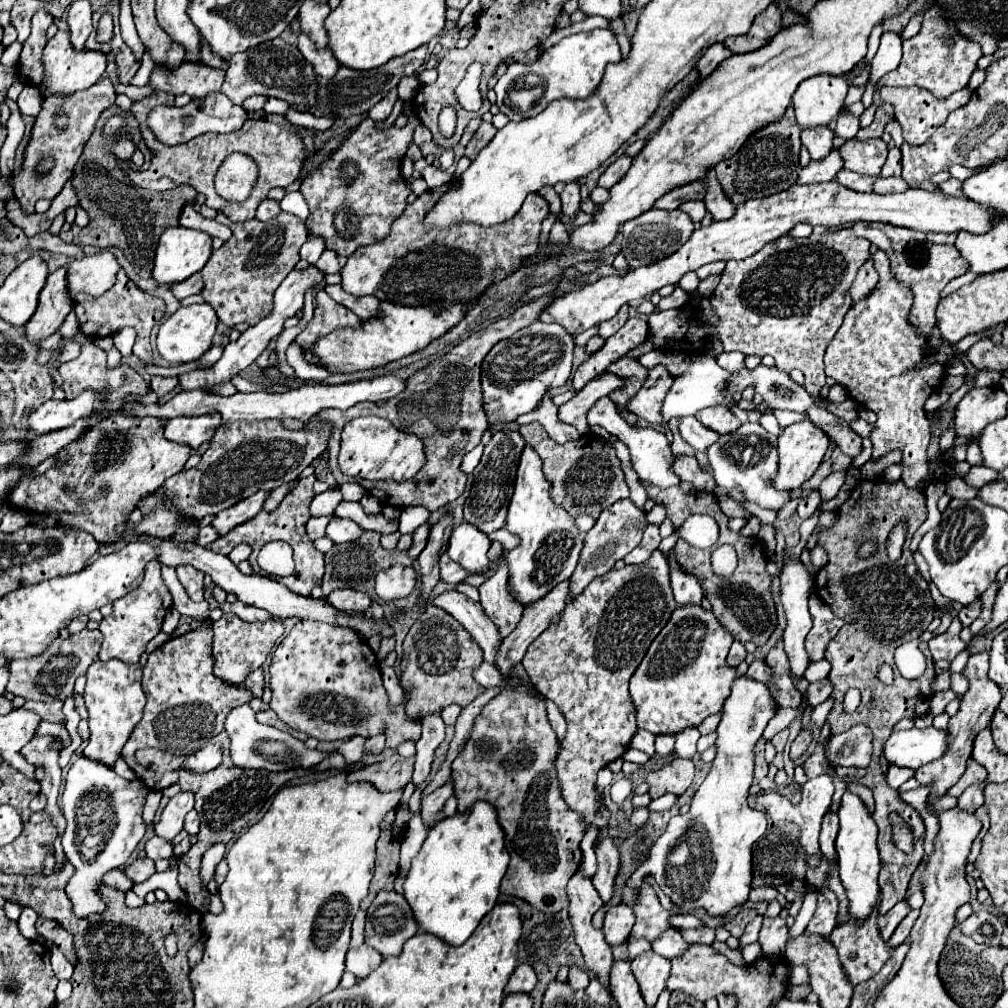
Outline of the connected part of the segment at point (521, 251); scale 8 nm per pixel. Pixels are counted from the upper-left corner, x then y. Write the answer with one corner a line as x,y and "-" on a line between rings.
441,185
437,189
429,189
423,195
419,195
411,205
407,205
403,215
393,221
391,233
383,241
377,241
377,245
365,245
347,259
347,265
341,269
341,279
343,279
341,285
347,293
357,297
375,295
381,301
391,301
395,305
407,305
407,307
427,305
439,299
453,301
463,297
479,297
481,293
485,293
489,285
499,283
511,273
515,273
523,265
523,261
529,259
529,255
539,249
541,221
549,215
549,203
539,193
527,195
521,211
513,219
495,227
459,225
455,227
455,231
437,231
437,233
435,229
425,229
421,223
425,211
433,207
433,201
437,201
439,195
447,191
447,187
449,185

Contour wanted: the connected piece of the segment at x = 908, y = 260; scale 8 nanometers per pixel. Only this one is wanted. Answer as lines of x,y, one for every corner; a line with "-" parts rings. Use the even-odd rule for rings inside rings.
857,221
851,223
851,229
857,237
869,239
873,245
877,245
881,251
885,251
891,259
891,271
899,281
909,285
913,289
915,301
911,309
911,323
919,327
923,335
929,335
933,325
935,325
935,309
939,303
939,293
943,287
953,279
969,271
967,261
959,255
955,245
937,245
927,241
927,237
919,231
913,229
899,229
895,225
879,225
879,223
867,223
867,221

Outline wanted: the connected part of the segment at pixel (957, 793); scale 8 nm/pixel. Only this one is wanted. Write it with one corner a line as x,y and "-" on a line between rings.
967,761
967,771
965,771
965,775
947,791
947,795
951,795
951,797
961,797
961,793
963,793
969,785
985,783
985,779
987,779
985,767
979,765
977,761

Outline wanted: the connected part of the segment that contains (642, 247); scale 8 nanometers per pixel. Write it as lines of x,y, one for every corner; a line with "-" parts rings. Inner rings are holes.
649,209
647,213
641,213
639,217
625,221
621,227
621,253
625,255
627,263
635,269
635,267
643,267
643,265
651,265
655,261
661,261
663,257
669,257
671,253
675,253
691,235
691,231
695,229
693,221
689,215
685,215
683,211
659,211
659,209

